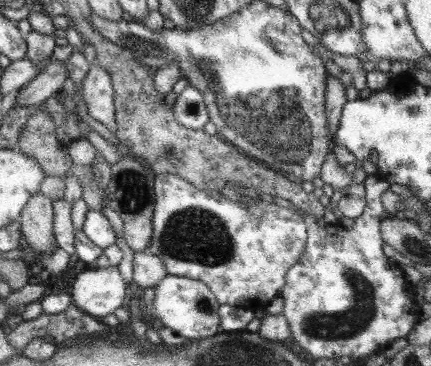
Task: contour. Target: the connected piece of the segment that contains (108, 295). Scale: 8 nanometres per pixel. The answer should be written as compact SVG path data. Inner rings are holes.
M110 266L79 273L69 293L79 310L101 318L111 313L122 313L129 288L117 267Z

